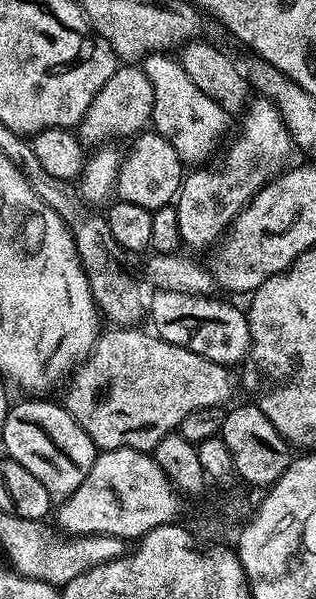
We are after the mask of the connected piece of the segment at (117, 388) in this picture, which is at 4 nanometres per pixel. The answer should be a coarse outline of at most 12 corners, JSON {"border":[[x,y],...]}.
{"border":[[105,328],[68,414],[97,450],[155,450],[229,404],[225,366]]}

